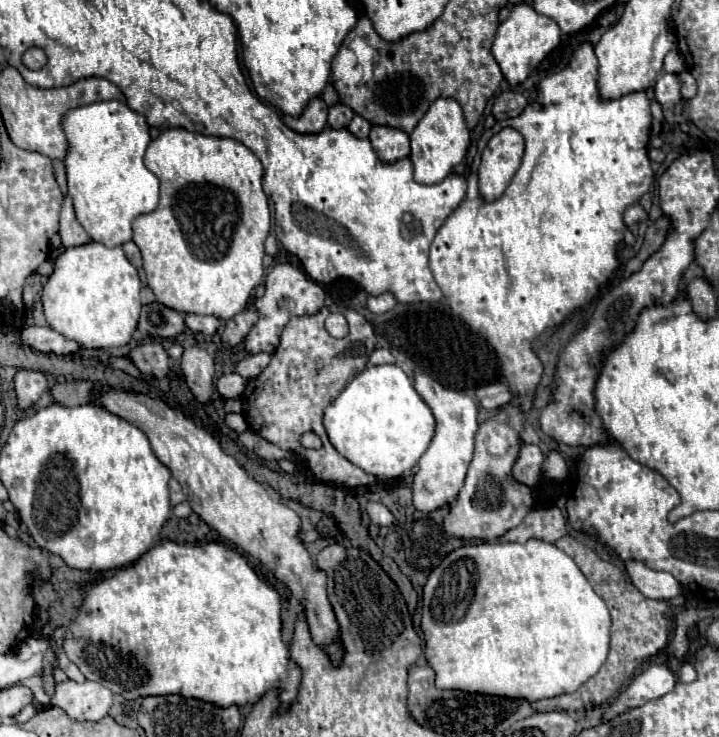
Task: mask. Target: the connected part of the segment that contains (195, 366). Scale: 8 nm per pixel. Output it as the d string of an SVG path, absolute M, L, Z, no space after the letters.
M187 347L181 355L181 371L193 395L207 403L213 391L213 357L203 347Z

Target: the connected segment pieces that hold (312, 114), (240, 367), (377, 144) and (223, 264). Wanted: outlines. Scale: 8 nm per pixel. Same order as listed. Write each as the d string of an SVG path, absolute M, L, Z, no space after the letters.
M317 97L309 103L309 107L305 109L305 113L301 117L283 115L283 121L295 133L303 133L303 135L321 133L327 127L327 105L323 103L323 99Z
M255 353L255 355L247 355L245 359L241 359L235 365L235 373L239 373L243 379L253 379L257 377L267 365L269 365L271 355L269 353Z
M373 127L369 133L369 141L379 161L395 163L399 159L409 157L409 135L391 127Z
M167 129L163 131L157 139L153 139L145 151L145 165L151 173L157 175L159 183L161 183L161 197L159 197L159 205L155 211L147 213L147 215L139 215L133 221L133 241L141 251L143 257L143 271L147 275L147 285L151 287L151 291L155 293L157 301L163 303L165 307L171 307L179 313L195 313L195 315L213 315L219 319L231 319L233 315L237 315L237 311L241 311L241 307L245 307L245 303L249 301L253 289L263 283L263 243L269 235L271 229L271 211L269 211L269 203L267 197L261 189L261 179L263 179L263 165L261 161L255 157L255 153L245 147L243 143L231 139L231 137L213 137L213 135L201 135L201 133L193 133L187 129Z

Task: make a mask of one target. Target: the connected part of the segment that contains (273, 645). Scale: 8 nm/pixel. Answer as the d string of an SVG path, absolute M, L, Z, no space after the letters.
M159 541L157 547L147 551L133 567L119 569L111 579L99 579L97 583L93 583L87 589L87 597L79 609L77 619L73 621L73 625L67 631L63 647L69 655L69 659L73 659L73 663L77 663L77 667L81 669L81 673L87 679L93 679L93 681L109 687L113 693L119 693L125 699L137 699L137 695L145 697L145 695L175 693L181 697L201 699L201 701L207 701L207 703L213 703L219 707L231 707L231 705L243 707L243 705L253 705L267 691L277 689L279 691L277 697L279 697L281 707L285 711L291 705L291 701L297 697L299 683L301 683L301 669L289 659L289 647L281 639L281 599L279 599L279 593L255 575L255 571L249 567L245 557L241 557L235 549L216 541L196 545L189 543L177 545L173 541Z

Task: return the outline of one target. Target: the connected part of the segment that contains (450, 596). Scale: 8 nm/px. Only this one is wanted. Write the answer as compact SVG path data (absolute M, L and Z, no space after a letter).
M529 539L527 543L477 543L463 545L449 553L437 569L431 571L427 583L423 587L423 609L421 609L421 631L425 635L425 657L435 671L435 685L441 689L457 689L465 693L481 693L481 695L497 695L509 699L527 699L537 701L545 697L557 697L563 693L577 691L589 677L593 677L599 667L605 663L609 653L609 627L611 617L605 601L593 591L591 583L585 579L575 561L557 549L551 543Z

